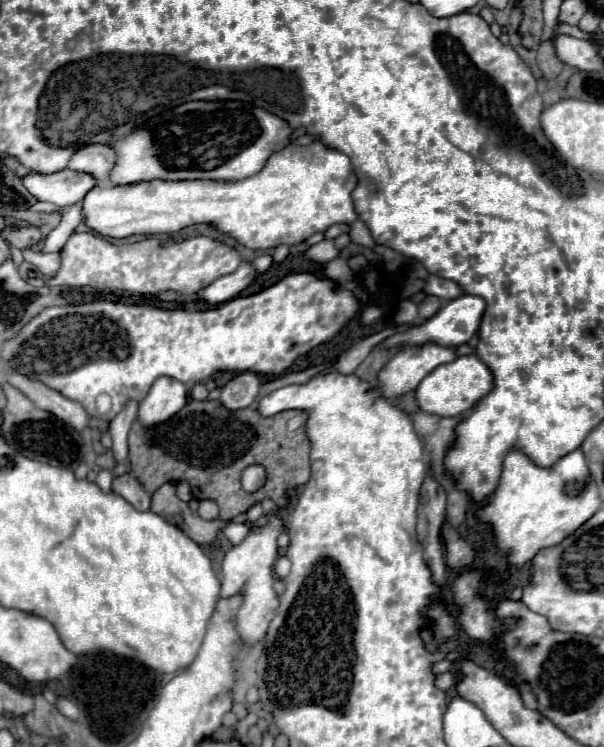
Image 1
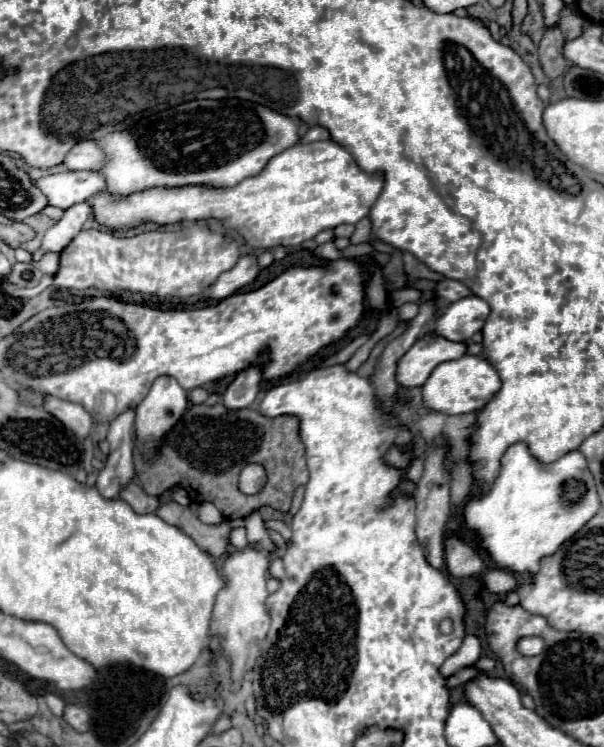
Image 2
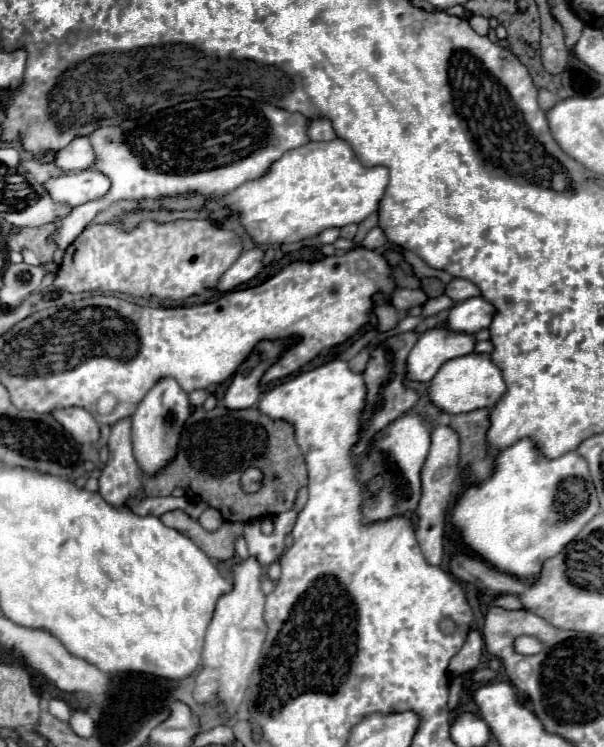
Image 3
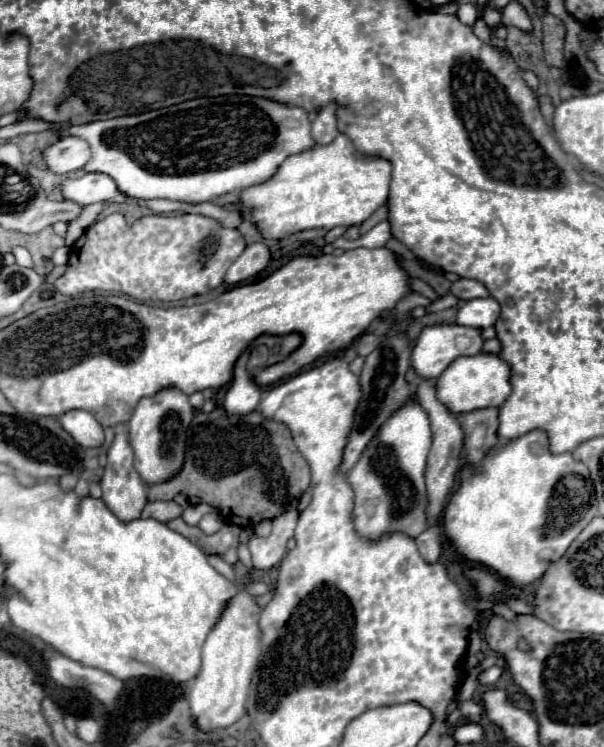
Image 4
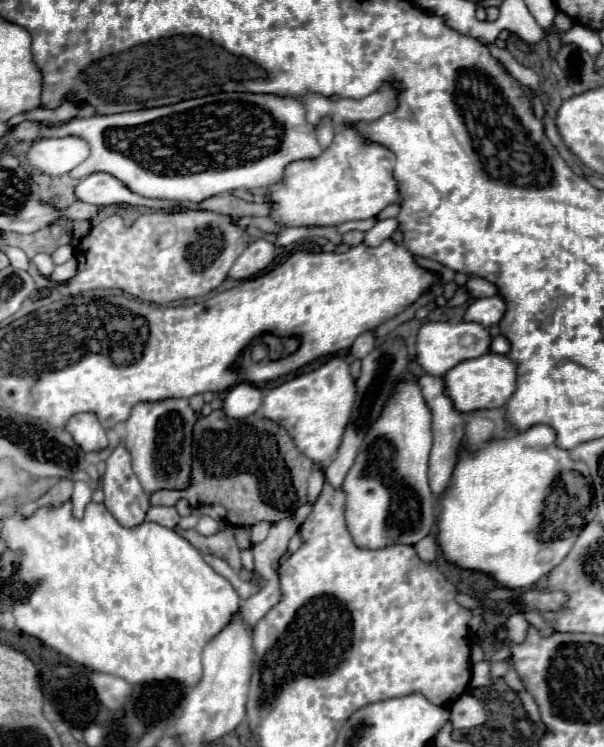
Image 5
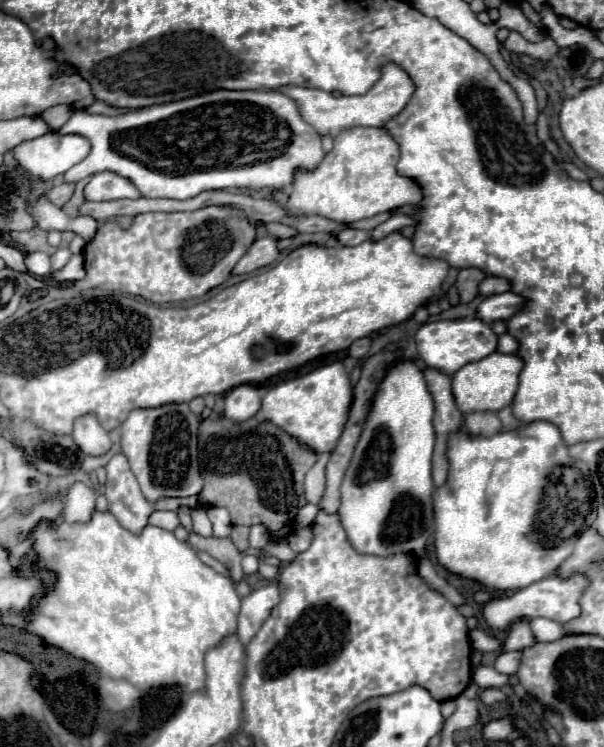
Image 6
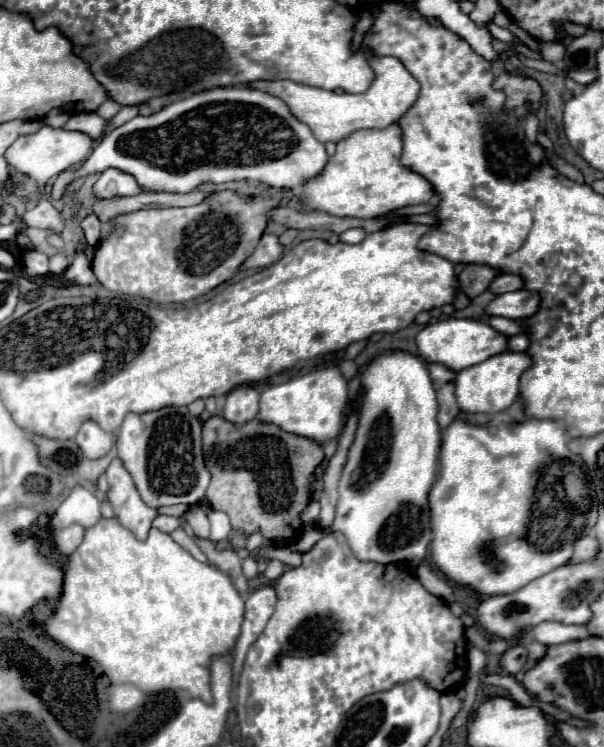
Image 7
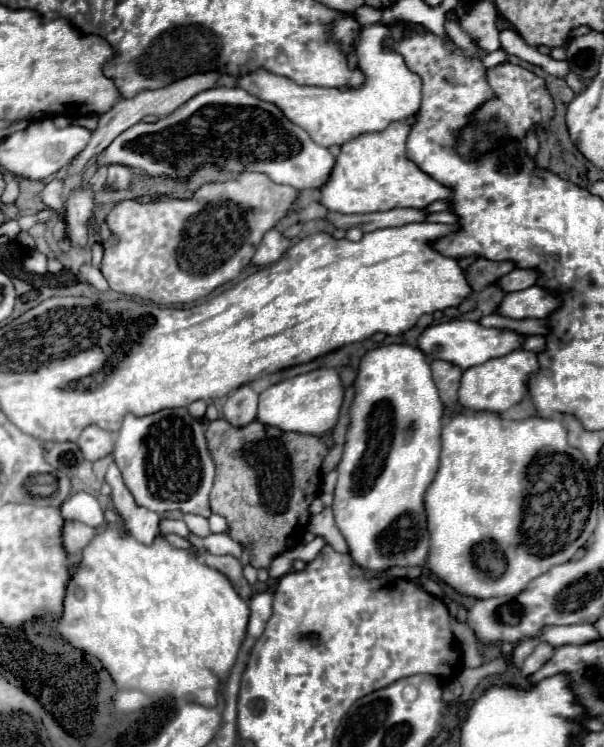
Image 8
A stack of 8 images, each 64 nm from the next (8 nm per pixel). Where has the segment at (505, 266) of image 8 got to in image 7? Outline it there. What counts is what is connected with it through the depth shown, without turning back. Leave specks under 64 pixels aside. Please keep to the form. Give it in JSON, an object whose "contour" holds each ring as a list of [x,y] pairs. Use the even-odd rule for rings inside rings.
{"contour":[[[468,264],[460,276],[458,276],[458,282],[460,282],[460,290],[472,300],[476,296],[480,296],[488,284],[492,282],[494,276],[498,276],[500,272],[490,268],[490,266],[480,266],[480,264]]]}

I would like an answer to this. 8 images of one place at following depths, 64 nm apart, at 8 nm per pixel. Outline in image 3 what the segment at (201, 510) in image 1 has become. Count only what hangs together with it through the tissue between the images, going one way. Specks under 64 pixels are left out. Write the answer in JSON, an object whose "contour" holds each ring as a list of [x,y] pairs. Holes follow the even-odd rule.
{"contour":[[[206,508],[202,514],[200,514],[200,518],[198,518],[198,522],[206,528],[206,530],[218,530],[222,524],[224,524],[224,518],[222,518],[222,514],[216,510],[216,508]]]}

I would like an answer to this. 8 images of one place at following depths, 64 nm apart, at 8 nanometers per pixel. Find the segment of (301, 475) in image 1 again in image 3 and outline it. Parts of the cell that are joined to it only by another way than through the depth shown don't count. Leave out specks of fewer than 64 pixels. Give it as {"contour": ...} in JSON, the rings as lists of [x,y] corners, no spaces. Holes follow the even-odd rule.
{"contour":[[[222,406],[214,410],[194,408],[190,420],[182,428],[178,452],[166,468],[154,476],[142,474],[144,494],[170,496],[174,488],[182,488],[186,496],[204,502],[230,522],[248,522],[266,514],[280,514],[292,510],[296,490],[308,484],[304,456],[294,440],[292,426],[284,420],[272,420],[256,408],[230,412]],[[256,466],[264,472],[264,484],[256,494],[246,494],[240,488],[240,476],[246,468]]]}

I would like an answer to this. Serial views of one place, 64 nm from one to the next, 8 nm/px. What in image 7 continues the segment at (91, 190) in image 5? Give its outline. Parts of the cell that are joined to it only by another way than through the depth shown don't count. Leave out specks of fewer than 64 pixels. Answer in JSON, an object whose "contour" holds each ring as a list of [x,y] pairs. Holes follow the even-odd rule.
{"contour":[[[108,168],[100,174],[92,192],[98,200],[116,198],[116,196],[136,196],[136,194],[140,194],[140,186],[136,184],[136,180],[130,174]]]}

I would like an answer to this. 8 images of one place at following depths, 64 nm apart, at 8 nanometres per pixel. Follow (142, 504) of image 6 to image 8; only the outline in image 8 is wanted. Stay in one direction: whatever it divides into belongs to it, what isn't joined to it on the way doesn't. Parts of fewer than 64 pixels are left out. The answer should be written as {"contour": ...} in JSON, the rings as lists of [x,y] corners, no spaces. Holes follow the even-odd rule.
{"contour":[[[112,462],[108,466],[106,472],[106,482],[112,488],[112,502],[116,512],[122,516],[126,530],[142,544],[150,544],[154,540],[154,536],[160,534],[158,530],[158,522],[160,522],[160,514],[150,512],[148,508],[138,508],[138,504],[134,504],[134,496],[130,496],[130,490],[126,488],[124,480],[122,480],[122,472],[118,470],[118,466]]]}

